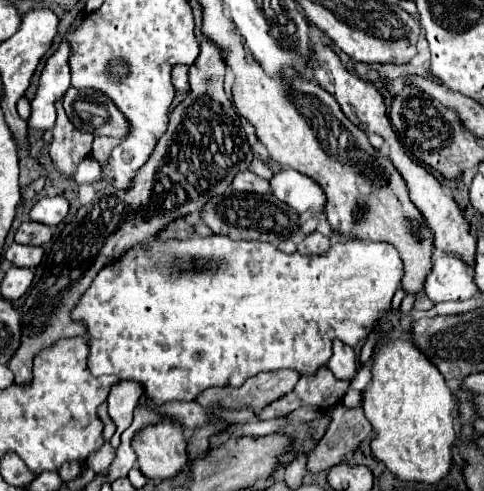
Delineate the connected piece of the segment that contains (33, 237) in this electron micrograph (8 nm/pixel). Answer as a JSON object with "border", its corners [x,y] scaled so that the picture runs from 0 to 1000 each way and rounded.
{"border":[[[45,452],[45,460],[33,473],[33,493],[37,497],[62,497],[62,501],[87,501],[103,493],[107,468],[95,456],[83,452]]]}

